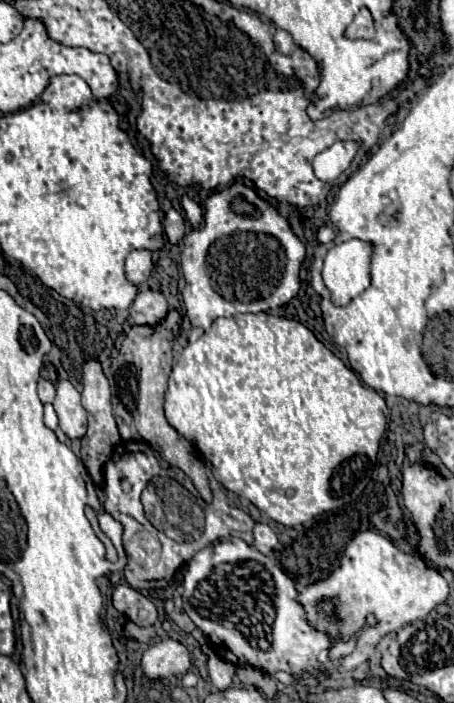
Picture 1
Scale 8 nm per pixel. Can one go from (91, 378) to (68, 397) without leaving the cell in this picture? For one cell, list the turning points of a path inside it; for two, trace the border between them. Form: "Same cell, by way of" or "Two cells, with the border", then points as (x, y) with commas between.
Two cells, with the border (81, 393), (81, 402), (86, 411)

